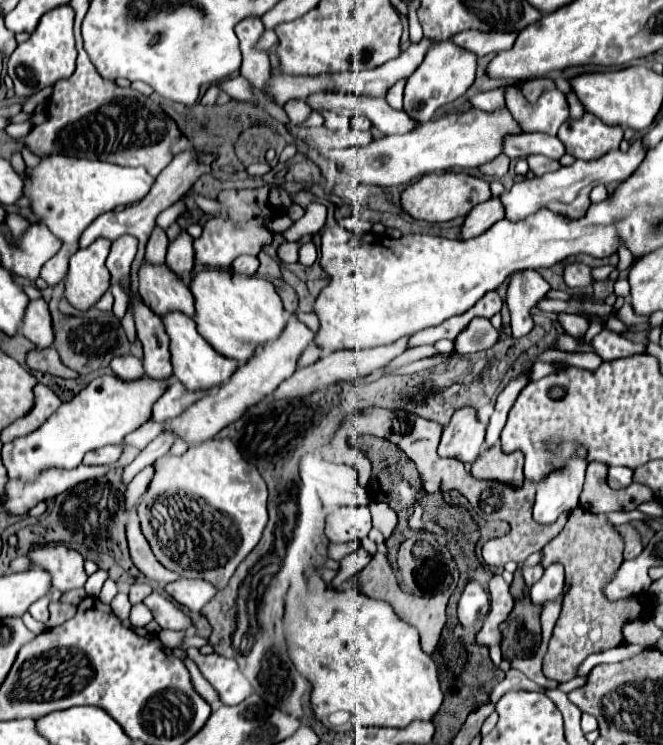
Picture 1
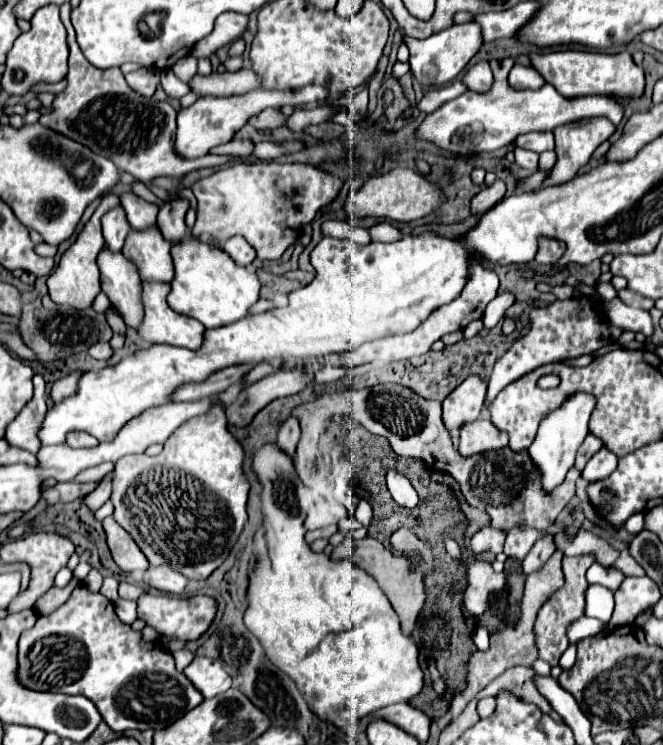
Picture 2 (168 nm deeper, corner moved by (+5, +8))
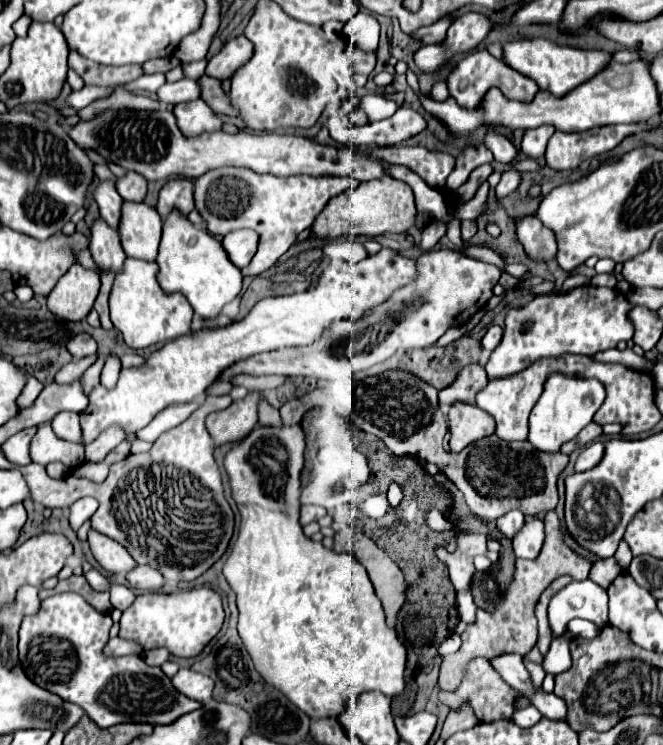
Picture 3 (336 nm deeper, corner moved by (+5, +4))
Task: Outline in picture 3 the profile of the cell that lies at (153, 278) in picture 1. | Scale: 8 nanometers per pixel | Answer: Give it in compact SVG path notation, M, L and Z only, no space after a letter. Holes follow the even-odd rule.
M123 202L119 236L127 256L155 260L161 240L161 216L145 202Z

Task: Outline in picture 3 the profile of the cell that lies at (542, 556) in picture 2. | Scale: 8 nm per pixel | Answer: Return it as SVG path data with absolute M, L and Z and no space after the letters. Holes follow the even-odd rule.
M539 518L525 520L523 528L513 536L513 552L517 558L529 558L537 556L541 550L541 540L543 540L543 524Z

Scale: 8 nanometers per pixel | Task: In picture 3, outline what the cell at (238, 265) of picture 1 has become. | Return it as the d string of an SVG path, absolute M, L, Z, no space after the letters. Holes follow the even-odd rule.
M241 228L241 230L229 232L221 242L223 242L223 248L225 248L227 254L229 254L229 260L231 260L237 268L243 268L243 266L247 266L249 260L255 256L259 236L257 236L257 232L253 232L253 230L249 230L249 228Z

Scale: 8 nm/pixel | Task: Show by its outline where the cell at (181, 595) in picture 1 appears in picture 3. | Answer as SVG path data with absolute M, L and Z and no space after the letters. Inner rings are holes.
M135 566L133 570L129 570L125 574L127 582L131 588L135 590L145 590L145 592L153 592L159 590L165 584L165 578L161 576L161 572L149 568L149 566Z

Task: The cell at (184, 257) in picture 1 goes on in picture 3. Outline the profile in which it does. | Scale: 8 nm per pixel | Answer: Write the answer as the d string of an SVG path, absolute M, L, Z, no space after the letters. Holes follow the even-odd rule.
M167 180L165 186L159 192L159 204L157 212L161 218L165 218L173 208L177 208L181 214L189 214L195 204L193 204L193 184L191 180Z

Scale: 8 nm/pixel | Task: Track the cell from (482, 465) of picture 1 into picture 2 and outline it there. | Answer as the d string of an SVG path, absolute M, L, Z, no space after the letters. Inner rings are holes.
M489 418L475 420L473 424L461 428L461 444L459 444L461 456L475 456L489 450L503 450L507 446L509 436L497 430Z

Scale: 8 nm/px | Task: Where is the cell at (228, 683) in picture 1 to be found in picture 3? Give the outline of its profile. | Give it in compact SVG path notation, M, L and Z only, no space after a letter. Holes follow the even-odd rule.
M181 668L173 678L171 678L173 686L177 692L189 696L191 700L197 702L205 702L211 698L211 690L213 690L213 680L209 680L207 676L201 676L199 672L193 672L191 668Z

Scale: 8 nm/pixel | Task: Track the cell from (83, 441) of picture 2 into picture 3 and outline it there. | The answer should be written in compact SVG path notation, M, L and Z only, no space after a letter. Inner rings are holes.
M59 412L51 420L51 426L59 438L81 444L81 426L79 426L79 414L77 412Z

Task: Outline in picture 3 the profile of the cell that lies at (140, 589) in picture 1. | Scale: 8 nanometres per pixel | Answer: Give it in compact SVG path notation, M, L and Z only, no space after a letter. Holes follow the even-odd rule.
M113 584L109 592L111 592L111 604L113 604L113 608L119 608L119 610L127 610L135 602L135 598L137 598L137 594L129 586Z

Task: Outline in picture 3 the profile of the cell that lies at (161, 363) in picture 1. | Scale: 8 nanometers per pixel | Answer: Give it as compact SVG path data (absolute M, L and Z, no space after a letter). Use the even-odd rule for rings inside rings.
M97 218L91 226L89 250L95 264L101 270L111 270L113 274L121 270L121 264L127 258L119 242L119 232L111 228L103 218Z

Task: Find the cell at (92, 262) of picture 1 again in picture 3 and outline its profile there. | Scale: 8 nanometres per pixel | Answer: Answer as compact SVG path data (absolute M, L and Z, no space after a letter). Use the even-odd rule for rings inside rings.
M81 264L71 266L67 274L63 274L57 286L47 296L47 308L55 316L71 322L83 320L99 292L99 274L83 268Z

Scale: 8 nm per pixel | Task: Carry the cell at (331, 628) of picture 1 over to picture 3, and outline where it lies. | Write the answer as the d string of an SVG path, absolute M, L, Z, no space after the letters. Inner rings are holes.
M257 424L239 444L235 444L223 460L223 466L229 474L229 486L231 486L231 496L237 504L237 508L241 510L241 524L239 524L239 536L235 540L235 546L231 550L231 556L227 558L225 566L223 566L223 574L229 582L229 586L235 590L237 594L237 608L239 608L239 636L245 644L245 650L249 652L253 666L257 668L257 672L263 676L263 680L267 684L271 684L273 688L277 688L279 692L283 692L287 696L287 700L291 704L295 704L297 708L301 708L309 718L319 720L319 718L327 718L333 716L337 718L343 712L345 700L349 700L349 696L355 696L359 692L369 692L369 690L379 690L385 696L397 696L403 692L405 688L405 680L403 680L403 672L405 672L405 662L407 662L407 652L405 646L397 640L397 634L393 628L389 628L385 624L385 614L381 608L381 602L377 600L371 580L365 574L365 568L355 560L355 556L347 554L347 552L333 552L329 548L323 548L321 542L313 542L311 538L307 538L301 530L299 524L299 494L301 494L301 482L299 482L299 474L303 468L303 450L305 450L305 440L303 440L303 430L301 426L261 426Z

